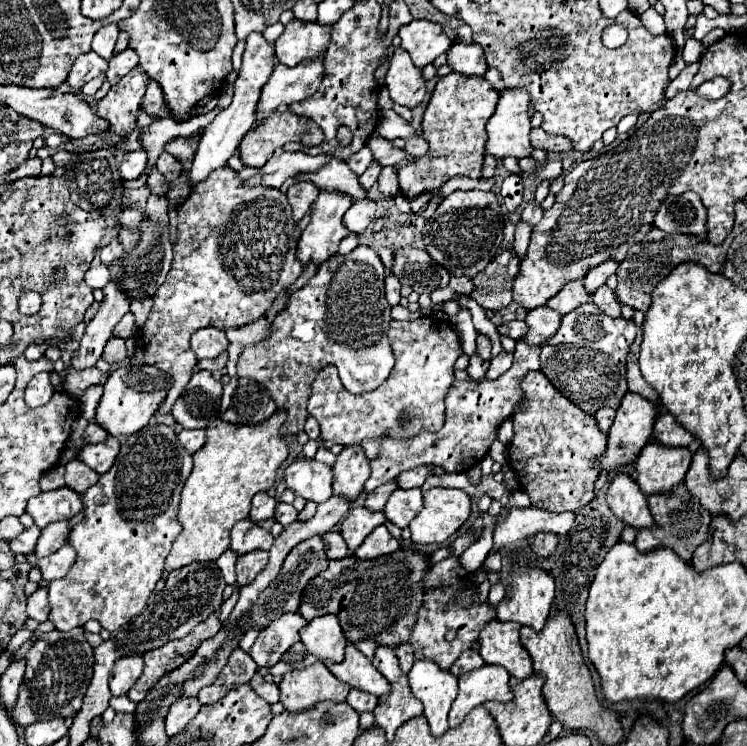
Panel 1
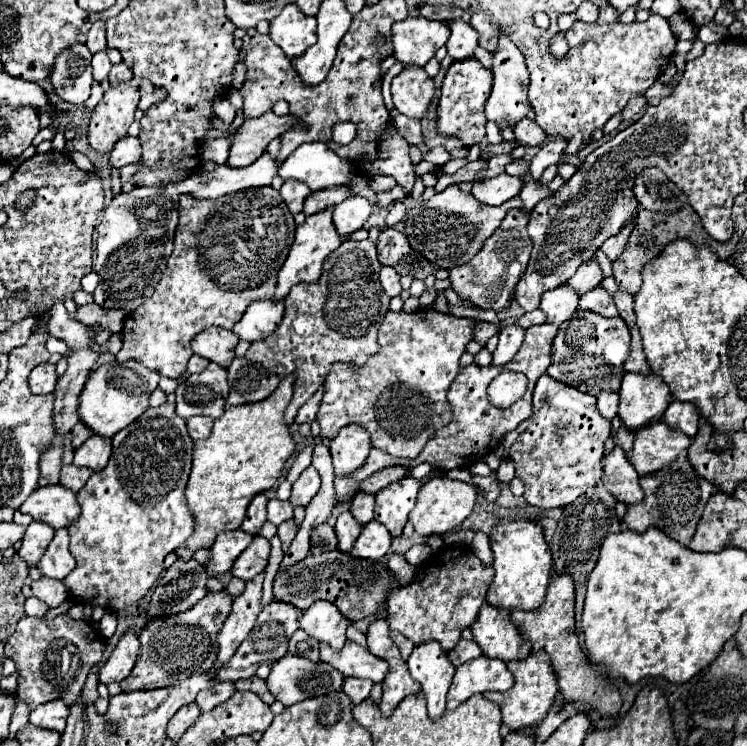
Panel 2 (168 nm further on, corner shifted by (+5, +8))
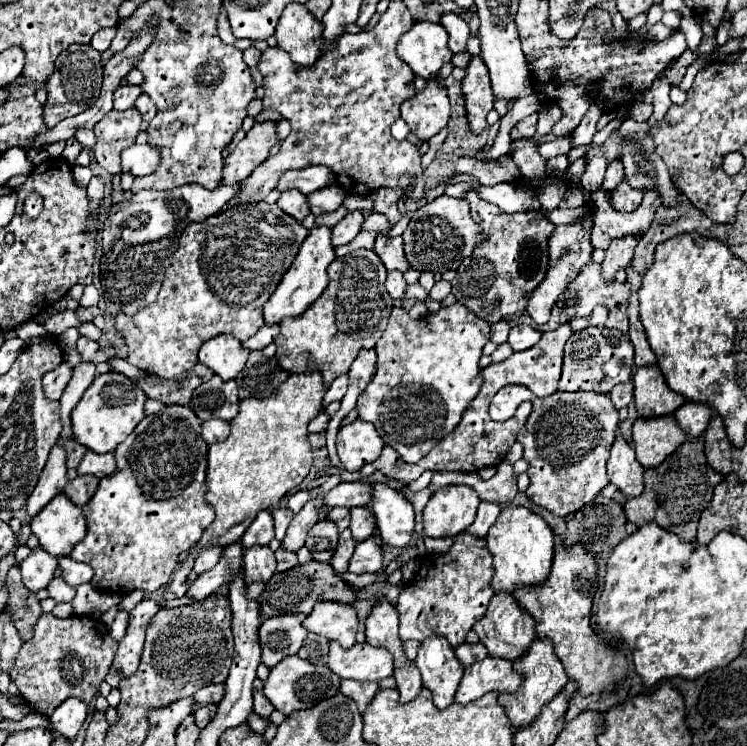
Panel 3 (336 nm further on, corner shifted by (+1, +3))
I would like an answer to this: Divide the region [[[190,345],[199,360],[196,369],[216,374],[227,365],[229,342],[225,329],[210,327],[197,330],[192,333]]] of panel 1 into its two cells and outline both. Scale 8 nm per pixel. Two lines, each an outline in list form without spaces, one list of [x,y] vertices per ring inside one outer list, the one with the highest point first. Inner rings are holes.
[[[214,327],[202,328],[192,333],[191,350],[198,360],[216,359],[222,353],[227,353],[229,342],[225,329]]]
[[[222,353],[220,356],[217,356],[216,359],[203,359],[197,362],[196,369],[206,370],[213,374],[218,373],[227,365],[229,357],[227,353]]]

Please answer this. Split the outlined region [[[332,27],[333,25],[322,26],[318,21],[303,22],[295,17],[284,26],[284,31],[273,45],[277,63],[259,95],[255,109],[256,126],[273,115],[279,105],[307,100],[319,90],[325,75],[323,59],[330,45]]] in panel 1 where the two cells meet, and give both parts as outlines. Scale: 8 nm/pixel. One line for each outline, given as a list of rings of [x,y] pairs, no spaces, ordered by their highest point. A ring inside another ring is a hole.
[[[292,18],[274,42],[277,63],[294,67],[304,60],[325,54],[330,45],[332,27],[322,26],[318,21],[303,22]]]
[[[325,54],[304,60],[294,67],[276,63],[270,78],[259,95],[255,109],[255,125],[273,115],[281,104],[307,100],[319,90],[325,75]]]

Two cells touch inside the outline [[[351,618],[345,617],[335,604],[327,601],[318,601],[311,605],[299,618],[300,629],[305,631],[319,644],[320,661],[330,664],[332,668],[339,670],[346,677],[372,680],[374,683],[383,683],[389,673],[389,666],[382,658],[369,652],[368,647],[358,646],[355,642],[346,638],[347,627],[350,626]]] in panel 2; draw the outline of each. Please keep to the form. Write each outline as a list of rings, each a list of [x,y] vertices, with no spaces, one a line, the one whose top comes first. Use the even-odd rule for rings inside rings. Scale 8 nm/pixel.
[[[318,601],[311,605],[299,618],[300,629],[320,643],[327,643],[332,650],[339,652],[346,640],[347,627],[351,618],[345,617],[335,604]]]
[[[349,639],[339,652],[332,650],[327,643],[320,643],[318,649],[320,661],[330,664],[346,677],[383,683],[385,676],[389,673],[389,666],[385,660],[371,654],[368,647],[358,646]]]

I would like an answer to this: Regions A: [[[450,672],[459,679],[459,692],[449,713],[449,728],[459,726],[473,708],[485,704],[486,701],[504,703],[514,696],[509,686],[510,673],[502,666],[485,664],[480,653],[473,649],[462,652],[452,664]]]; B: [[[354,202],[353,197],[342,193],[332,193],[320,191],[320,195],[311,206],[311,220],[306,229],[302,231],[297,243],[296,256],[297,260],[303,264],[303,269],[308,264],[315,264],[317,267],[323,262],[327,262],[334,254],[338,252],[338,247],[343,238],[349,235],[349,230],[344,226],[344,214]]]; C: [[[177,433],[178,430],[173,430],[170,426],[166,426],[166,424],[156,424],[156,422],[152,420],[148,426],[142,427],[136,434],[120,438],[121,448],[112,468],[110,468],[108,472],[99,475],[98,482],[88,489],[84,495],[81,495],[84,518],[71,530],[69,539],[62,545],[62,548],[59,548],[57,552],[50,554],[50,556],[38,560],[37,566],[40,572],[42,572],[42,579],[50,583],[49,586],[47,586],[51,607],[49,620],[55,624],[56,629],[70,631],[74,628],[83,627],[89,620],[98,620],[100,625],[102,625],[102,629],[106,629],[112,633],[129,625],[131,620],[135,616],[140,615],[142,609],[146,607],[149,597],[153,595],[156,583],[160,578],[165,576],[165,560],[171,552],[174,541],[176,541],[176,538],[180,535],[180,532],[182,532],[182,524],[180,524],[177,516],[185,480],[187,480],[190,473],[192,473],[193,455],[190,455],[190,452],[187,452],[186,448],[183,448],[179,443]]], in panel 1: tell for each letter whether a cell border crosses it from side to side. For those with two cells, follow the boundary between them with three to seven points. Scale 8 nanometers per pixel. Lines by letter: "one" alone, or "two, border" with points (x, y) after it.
A: two, border (485, 664), (467, 671), (459, 679)
B: one
C: two, border (68, 540), (74, 548), (76, 558), (71, 568), (63, 576), (49, 582)

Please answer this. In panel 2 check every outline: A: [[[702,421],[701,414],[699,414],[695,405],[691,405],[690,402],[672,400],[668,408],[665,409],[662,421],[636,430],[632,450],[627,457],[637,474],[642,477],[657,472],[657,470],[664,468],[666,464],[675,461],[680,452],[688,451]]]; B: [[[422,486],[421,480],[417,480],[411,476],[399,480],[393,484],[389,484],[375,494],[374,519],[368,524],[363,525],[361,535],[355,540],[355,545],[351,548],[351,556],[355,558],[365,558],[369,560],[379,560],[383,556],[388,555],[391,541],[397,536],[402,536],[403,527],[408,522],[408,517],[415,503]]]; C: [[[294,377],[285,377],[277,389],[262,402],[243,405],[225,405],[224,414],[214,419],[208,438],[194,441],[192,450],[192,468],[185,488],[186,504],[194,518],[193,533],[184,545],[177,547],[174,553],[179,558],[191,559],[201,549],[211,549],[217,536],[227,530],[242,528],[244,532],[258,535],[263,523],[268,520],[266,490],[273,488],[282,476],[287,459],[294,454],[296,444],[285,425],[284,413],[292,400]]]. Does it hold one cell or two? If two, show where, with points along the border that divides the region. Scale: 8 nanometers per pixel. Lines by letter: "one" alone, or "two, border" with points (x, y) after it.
A: two, border (662, 421), (670, 428), (673, 427), (682, 431), (691, 439)
B: two, border (374, 519), (385, 528), (393, 538)
C: two, border (264, 492), (260, 491), (250, 500), (240, 527)

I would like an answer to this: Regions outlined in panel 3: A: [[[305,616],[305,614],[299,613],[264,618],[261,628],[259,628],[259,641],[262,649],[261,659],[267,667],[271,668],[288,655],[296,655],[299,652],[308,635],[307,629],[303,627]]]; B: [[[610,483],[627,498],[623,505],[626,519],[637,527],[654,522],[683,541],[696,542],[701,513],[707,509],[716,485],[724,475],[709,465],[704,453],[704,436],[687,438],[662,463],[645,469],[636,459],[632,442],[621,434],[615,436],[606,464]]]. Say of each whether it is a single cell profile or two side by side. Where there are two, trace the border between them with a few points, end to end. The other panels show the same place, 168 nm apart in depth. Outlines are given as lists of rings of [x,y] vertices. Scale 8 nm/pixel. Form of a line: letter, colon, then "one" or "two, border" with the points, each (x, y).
A: one
B: two, border (646, 469), (643, 472), (642, 491), (636, 496), (627, 498)

